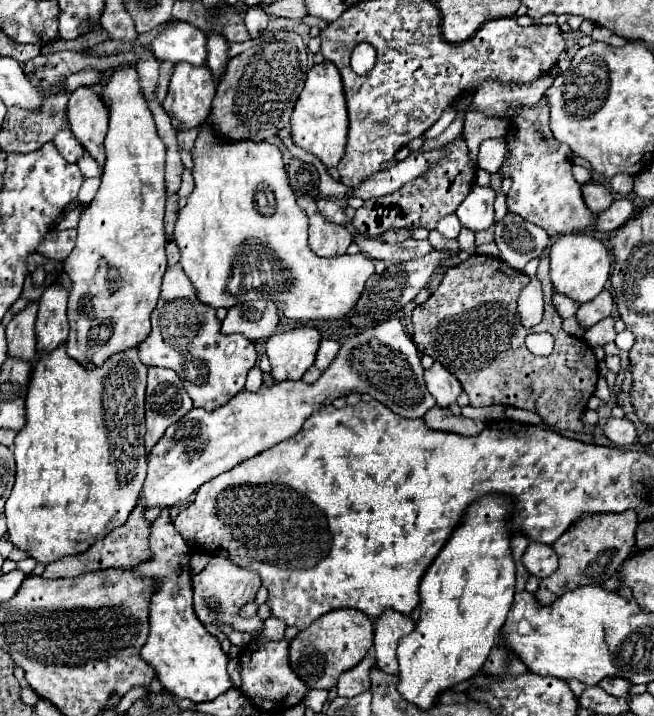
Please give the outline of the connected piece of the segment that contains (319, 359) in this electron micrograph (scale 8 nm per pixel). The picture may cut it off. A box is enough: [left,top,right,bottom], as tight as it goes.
[314,340,340,370]

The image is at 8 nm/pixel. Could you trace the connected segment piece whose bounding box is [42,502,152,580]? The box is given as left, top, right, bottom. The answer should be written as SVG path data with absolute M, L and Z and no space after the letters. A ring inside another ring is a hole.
M140 502L132 510L132 514L128 518L128 524L124 524L122 528L116 528L112 534L108 534L106 538L92 544L92 548L84 554L66 556L62 560L56 560L56 562L48 564L46 570L42 572L42 578L48 578L48 580L76 578L76 576L86 574L86 572L98 572L98 570L106 570L106 568L130 568L130 566L138 566L140 562L146 562L148 558L152 558L152 552L148 550L148 530L150 530L152 522L148 522L144 518L144 512L146 512L146 506Z

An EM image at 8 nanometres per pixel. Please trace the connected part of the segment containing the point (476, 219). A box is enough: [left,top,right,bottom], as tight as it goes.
[456,186,494,232]

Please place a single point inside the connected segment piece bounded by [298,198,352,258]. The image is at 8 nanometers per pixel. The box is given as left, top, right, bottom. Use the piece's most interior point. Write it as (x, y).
(326, 239)

